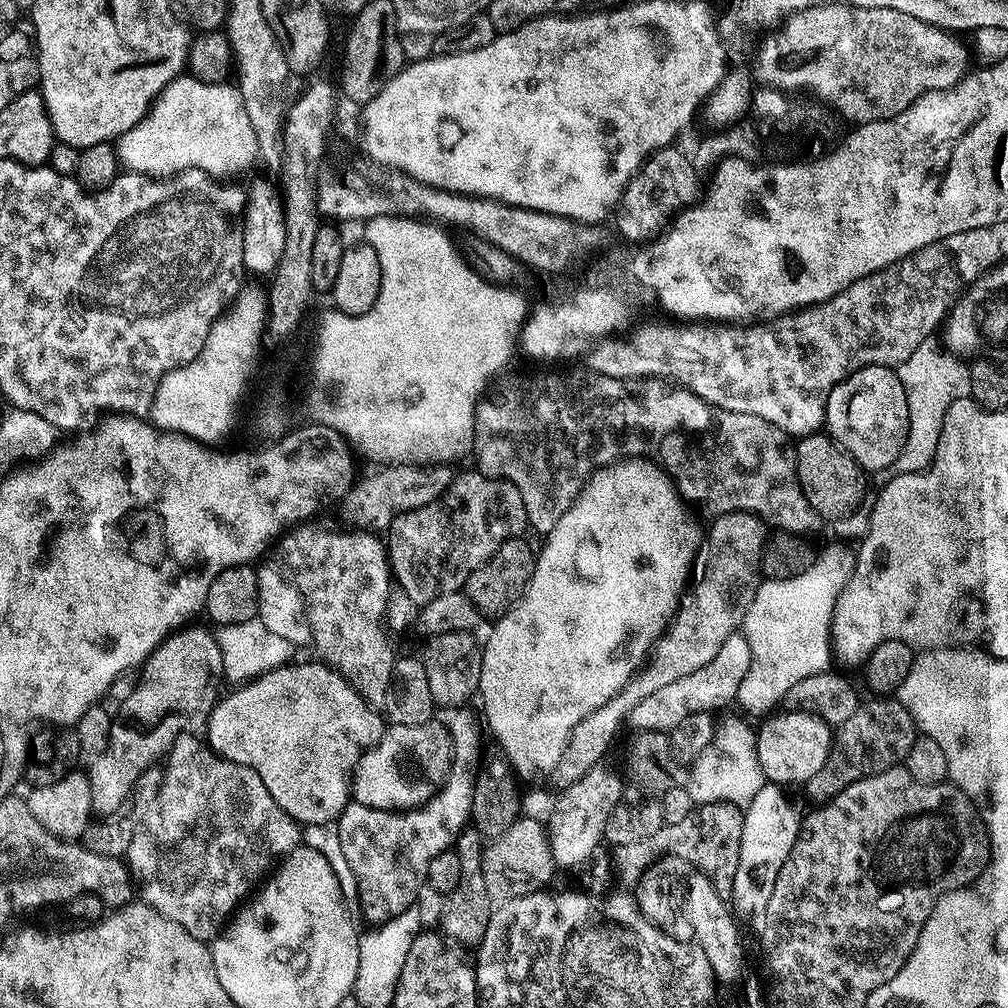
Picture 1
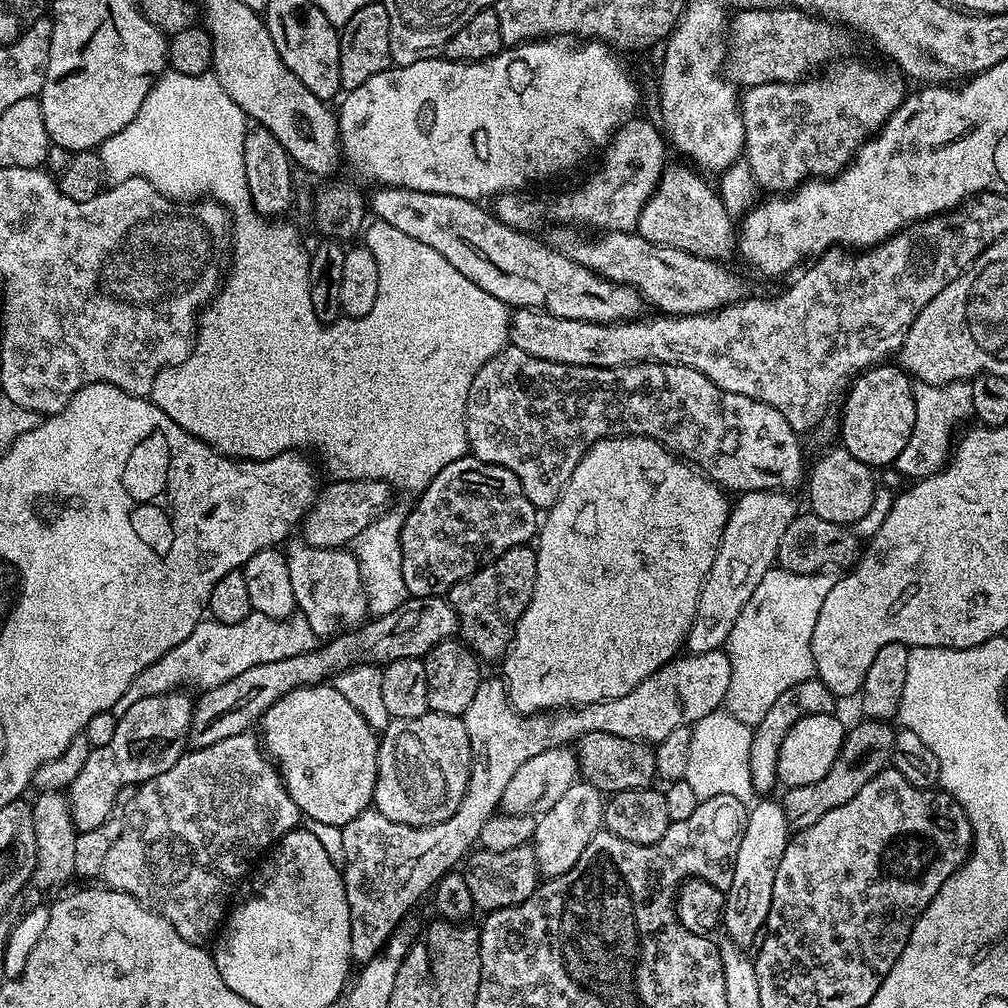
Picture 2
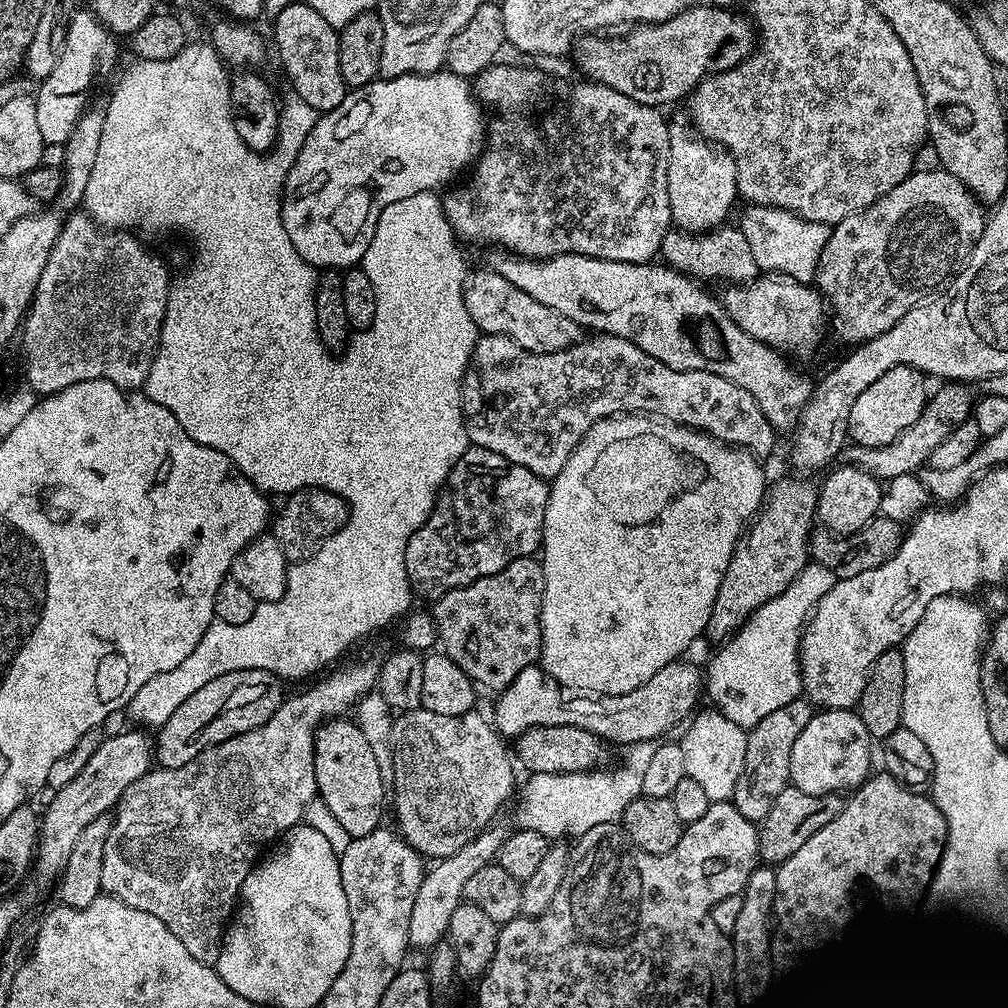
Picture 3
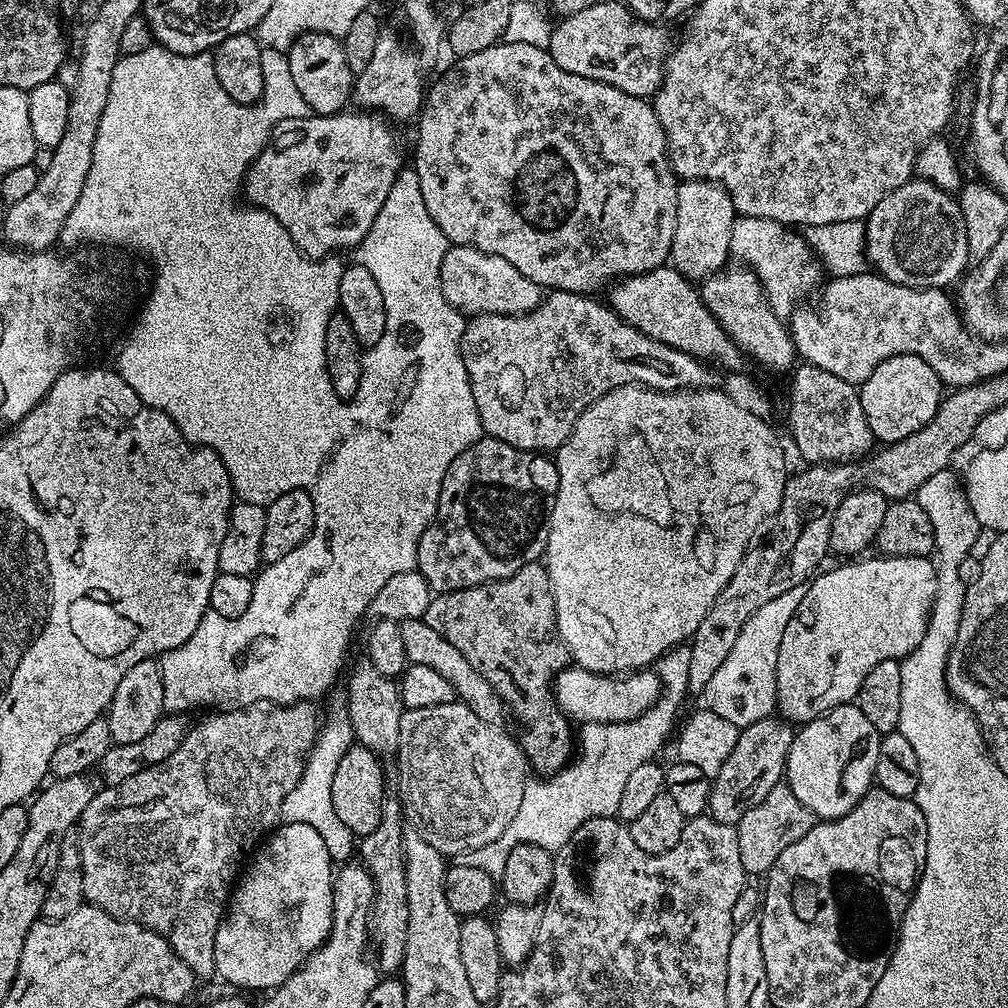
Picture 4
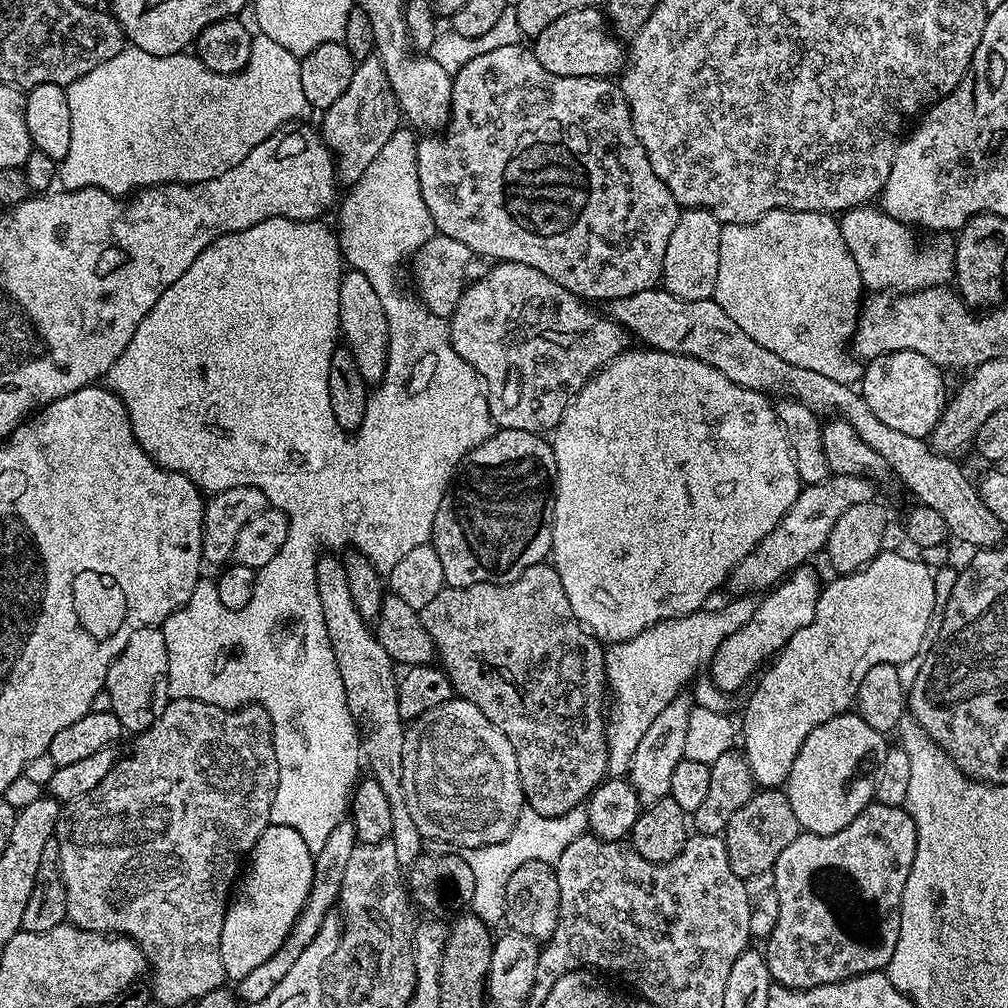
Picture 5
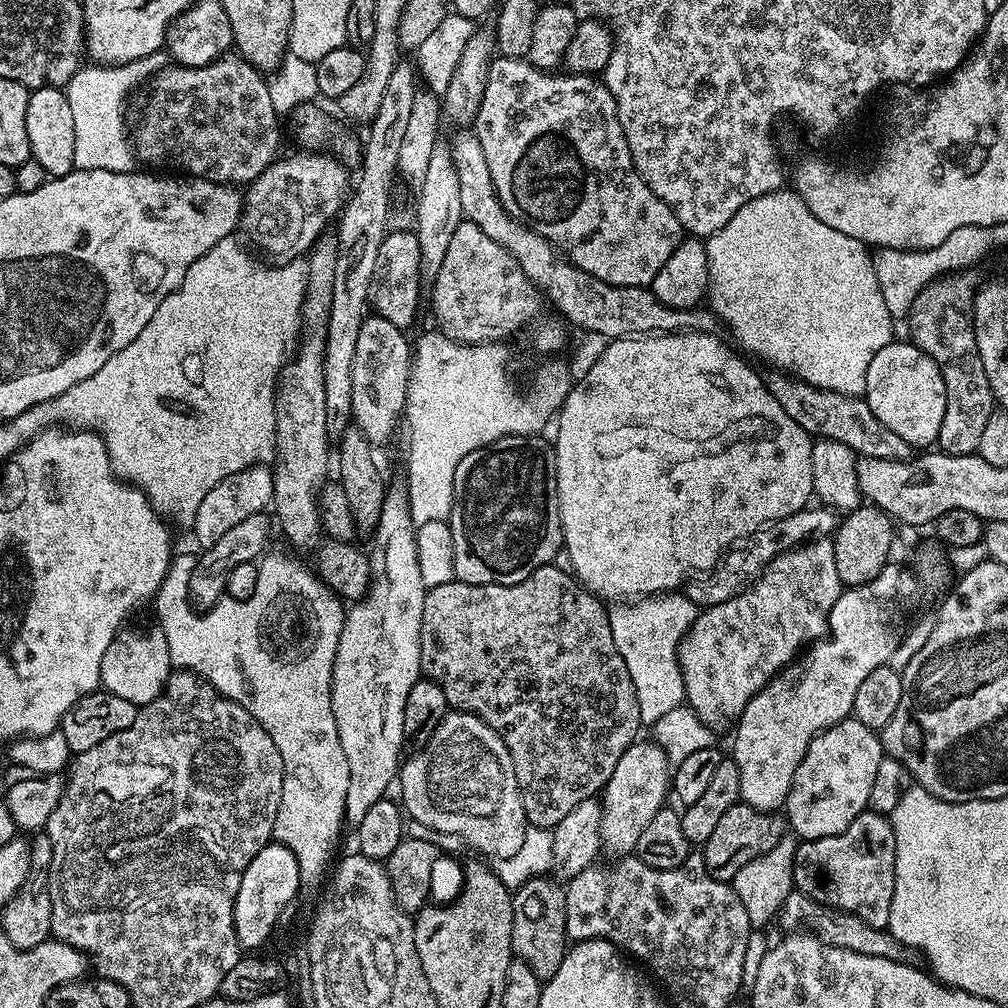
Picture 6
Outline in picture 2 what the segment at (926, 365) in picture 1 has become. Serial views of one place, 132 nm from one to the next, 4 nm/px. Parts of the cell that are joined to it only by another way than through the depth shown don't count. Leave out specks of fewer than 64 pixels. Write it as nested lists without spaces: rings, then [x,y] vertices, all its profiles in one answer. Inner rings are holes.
[[[956,380],[952,384],[916,382],[913,383],[912,393],[914,394],[914,430],[910,430],[910,442],[902,446],[902,454],[898,454],[894,467],[901,477],[917,481],[939,472],[948,463],[950,449],[957,435],[956,423],[972,416],[972,385],[963,380]]]

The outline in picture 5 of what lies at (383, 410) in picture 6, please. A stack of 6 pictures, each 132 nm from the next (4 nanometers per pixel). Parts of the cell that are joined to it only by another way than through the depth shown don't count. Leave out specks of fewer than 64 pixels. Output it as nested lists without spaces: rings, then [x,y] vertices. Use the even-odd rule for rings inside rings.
[[[348,270],[341,278],[341,290],[338,299],[339,323],[338,332],[344,335],[343,343],[354,354],[358,362],[358,370],[362,370],[362,378],[369,386],[375,386],[384,379],[386,362],[388,361],[388,323],[384,299],[374,286],[370,286],[370,278],[355,270]]]

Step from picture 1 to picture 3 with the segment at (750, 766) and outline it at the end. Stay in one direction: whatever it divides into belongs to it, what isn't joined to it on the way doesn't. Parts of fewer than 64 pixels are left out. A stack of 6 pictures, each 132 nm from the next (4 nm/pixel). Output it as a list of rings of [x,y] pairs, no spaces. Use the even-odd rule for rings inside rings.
[[[715,710],[707,711],[697,711],[687,721],[689,724],[688,729],[684,732],[684,737],[679,737],[684,775],[694,778],[694,782],[702,785],[702,790],[706,790],[706,798],[710,802],[731,801],[734,782],[738,780],[738,774],[742,772],[742,762],[746,758],[748,734],[745,728],[730,722],[730,718],[726,718],[726,714]]]

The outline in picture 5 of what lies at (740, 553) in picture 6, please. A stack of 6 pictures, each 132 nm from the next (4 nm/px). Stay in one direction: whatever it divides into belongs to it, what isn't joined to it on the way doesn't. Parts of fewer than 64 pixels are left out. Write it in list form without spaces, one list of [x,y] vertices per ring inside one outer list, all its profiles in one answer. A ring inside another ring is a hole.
[[[835,474],[828,475],[817,484],[803,485],[794,506],[786,510],[778,526],[774,526],[774,530],[770,530],[770,534],[766,534],[766,538],[762,538],[762,542],[758,542],[758,546],[754,546],[754,550],[750,550],[750,554],[746,554],[742,562],[738,562],[738,566],[734,566],[727,578],[726,588],[740,598],[756,594],[752,592],[764,594],[775,588],[795,568],[807,565],[811,561],[808,559],[815,552],[825,551],[830,530],[834,530],[834,522],[838,522],[838,518],[842,518],[842,514],[846,514],[850,506],[862,506],[862,502],[873,502],[872,488],[873,481],[861,476]]]

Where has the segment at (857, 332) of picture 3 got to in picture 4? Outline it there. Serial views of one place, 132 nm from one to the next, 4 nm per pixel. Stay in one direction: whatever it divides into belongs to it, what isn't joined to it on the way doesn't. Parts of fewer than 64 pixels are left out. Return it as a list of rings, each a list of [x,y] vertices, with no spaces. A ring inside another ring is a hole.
[[[913,178],[898,186],[864,220],[864,251],[869,265],[879,275],[895,284],[911,288],[943,288],[955,285],[969,267],[966,222],[962,218],[960,201],[953,193],[934,186],[929,180]]]

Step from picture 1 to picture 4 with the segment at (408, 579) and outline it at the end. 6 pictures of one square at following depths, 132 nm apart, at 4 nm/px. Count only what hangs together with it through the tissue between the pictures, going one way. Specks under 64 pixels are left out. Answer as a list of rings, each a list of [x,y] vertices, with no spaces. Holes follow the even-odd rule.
[[[482,438],[478,442],[474,442],[462,454],[458,454],[458,458],[454,458],[454,462],[450,462],[450,466],[446,470],[446,478],[440,484],[436,517],[430,522],[430,526],[426,526],[426,530],[418,542],[415,571],[420,572],[422,578],[426,578],[426,582],[432,587],[433,593],[439,594],[462,590],[479,584],[489,584],[492,580],[505,580],[507,576],[512,576],[518,570],[522,570],[522,566],[537,563],[545,555],[548,546],[548,518],[552,504],[556,500],[557,490],[558,470],[556,469],[556,461],[551,455],[527,452],[501,440],[491,438]]]

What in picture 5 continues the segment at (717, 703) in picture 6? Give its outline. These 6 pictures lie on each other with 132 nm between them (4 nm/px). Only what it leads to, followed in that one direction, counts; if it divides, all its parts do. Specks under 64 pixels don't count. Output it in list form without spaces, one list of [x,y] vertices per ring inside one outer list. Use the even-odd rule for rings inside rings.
[[[812,566],[795,568],[789,576],[784,577],[757,603],[751,618],[716,647],[716,651],[710,657],[710,665],[712,664],[710,679],[723,692],[729,694],[735,694],[748,679],[751,681],[776,653],[781,652],[786,642],[790,642],[790,638],[798,634],[798,630],[814,622],[814,610],[820,597],[821,587],[822,580],[816,577]]]

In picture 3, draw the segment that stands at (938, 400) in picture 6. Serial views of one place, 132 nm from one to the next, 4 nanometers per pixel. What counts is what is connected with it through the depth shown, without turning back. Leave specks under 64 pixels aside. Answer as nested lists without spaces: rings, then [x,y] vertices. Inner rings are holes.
[[[906,364],[894,366],[878,378],[878,382],[870,382],[862,394],[858,394],[858,402],[854,402],[854,410],[850,410],[848,435],[853,445],[861,448],[886,446],[894,442],[924,413],[924,406],[930,399],[930,388],[927,388],[924,373]]]

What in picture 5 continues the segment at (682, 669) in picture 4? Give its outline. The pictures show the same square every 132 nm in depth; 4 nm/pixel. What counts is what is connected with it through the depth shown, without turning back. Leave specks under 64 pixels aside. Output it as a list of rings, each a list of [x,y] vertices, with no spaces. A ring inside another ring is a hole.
[[[732,598],[725,608],[717,612],[701,610],[673,620],[663,620],[621,644],[607,645],[604,669],[610,693],[610,711],[606,716],[608,734],[608,770],[613,777],[624,778],[634,758],[638,741],[658,713],[674,702],[684,688],[693,683],[700,663],[707,661],[728,635],[743,626],[756,609],[752,598]],[[693,675],[693,676],[692,676]],[[525,806],[518,814],[518,822],[514,822],[514,830],[500,844],[487,844],[481,848],[465,848],[462,852],[462,863],[470,866],[471,872],[474,873],[474,894],[470,901],[471,915],[477,916],[483,924],[496,926],[504,920],[504,910],[506,898],[506,882],[510,882],[510,874],[518,870],[526,862],[546,862],[550,866],[555,865],[558,858],[562,858],[562,850],[570,846],[579,836],[588,832],[588,814],[583,807],[572,808],[566,814],[561,816],[543,816],[538,814],[532,808]]]

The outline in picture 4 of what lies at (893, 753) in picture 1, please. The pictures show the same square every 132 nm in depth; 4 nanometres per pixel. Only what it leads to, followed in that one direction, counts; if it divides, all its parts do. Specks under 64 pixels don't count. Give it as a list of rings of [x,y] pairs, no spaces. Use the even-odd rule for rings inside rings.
[[[787,782],[776,784],[774,790],[770,790],[770,794],[762,798],[762,802],[758,802],[758,806],[746,810],[746,814],[742,814],[742,818],[734,825],[738,834],[738,854],[742,858],[745,873],[749,877],[756,876],[759,872],[760,875],[767,874],[774,862],[778,862],[782,850],[794,846],[794,842],[798,842],[798,838],[802,838],[802,834],[806,834],[813,823],[812,812],[806,810],[806,806],[798,802],[798,798],[794,798],[794,790],[790,790]]]

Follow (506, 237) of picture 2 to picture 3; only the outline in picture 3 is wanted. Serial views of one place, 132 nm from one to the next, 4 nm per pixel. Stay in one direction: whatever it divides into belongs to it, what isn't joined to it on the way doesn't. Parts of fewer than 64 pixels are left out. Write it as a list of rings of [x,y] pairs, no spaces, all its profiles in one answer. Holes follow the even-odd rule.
[[[507,250],[489,252],[492,253],[486,260],[487,267],[502,274],[508,282],[514,282],[520,290],[526,290],[526,294],[530,294],[532,298],[538,298],[538,302],[545,303],[552,310],[558,310],[558,314],[570,318],[581,329],[626,338],[634,342],[634,346],[646,350],[646,354],[658,358],[658,362],[674,370],[716,372],[722,378],[734,382],[734,386],[742,386],[742,390],[746,390],[752,395],[754,402],[758,402],[758,410],[766,414],[774,429],[791,429],[812,397],[814,380],[803,376],[798,369],[791,368],[771,344],[764,344],[758,338],[746,334],[746,330],[742,330],[742,326],[738,326],[738,322],[730,318],[723,303],[717,297],[715,300],[706,289],[699,288],[704,286],[693,277],[678,272],[663,262],[631,264],[582,254],[562,254],[545,260],[533,260],[531,256],[517,256]]]

